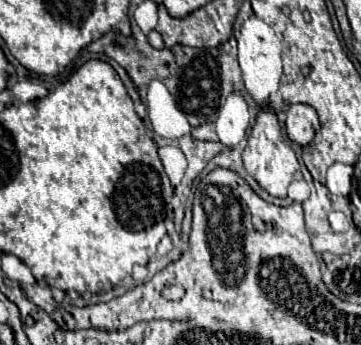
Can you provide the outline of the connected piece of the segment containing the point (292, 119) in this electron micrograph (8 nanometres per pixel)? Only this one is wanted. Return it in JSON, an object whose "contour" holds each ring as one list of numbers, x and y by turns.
{"contour":[[294,103,286,111,286,133,290,141,298,145,308,145,314,139,318,127,318,113,314,107,304,103]]}

